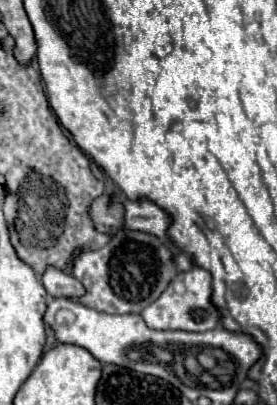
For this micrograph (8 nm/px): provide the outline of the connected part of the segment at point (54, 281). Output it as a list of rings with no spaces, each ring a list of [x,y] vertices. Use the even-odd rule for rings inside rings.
[[[55,268],[45,270],[43,286],[53,298],[81,298],[85,294],[83,284],[75,276]]]

